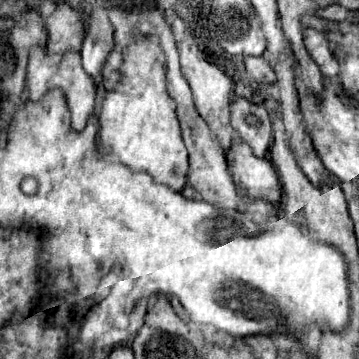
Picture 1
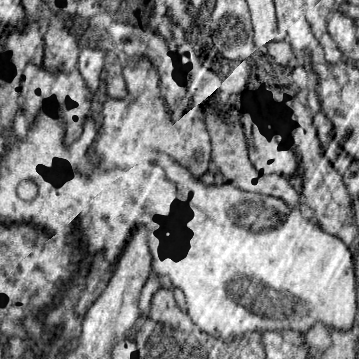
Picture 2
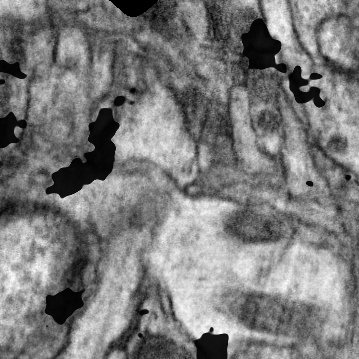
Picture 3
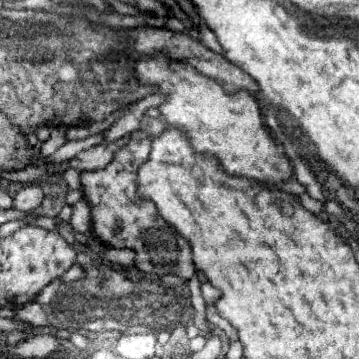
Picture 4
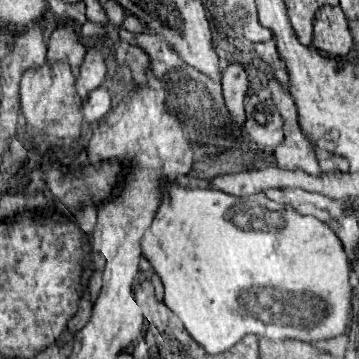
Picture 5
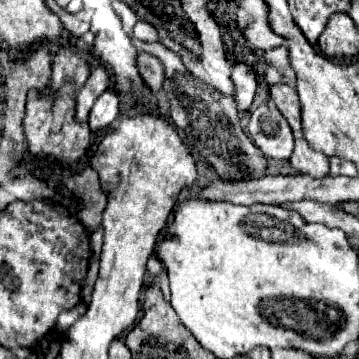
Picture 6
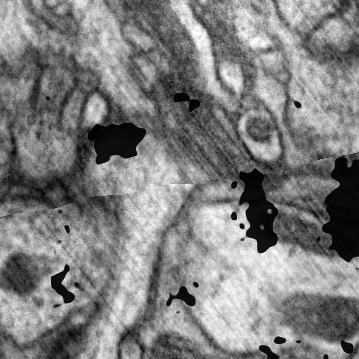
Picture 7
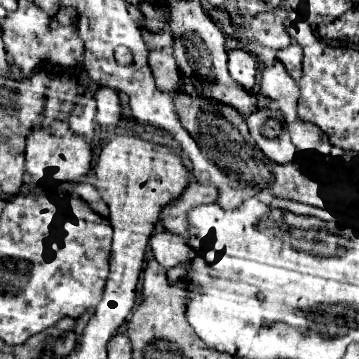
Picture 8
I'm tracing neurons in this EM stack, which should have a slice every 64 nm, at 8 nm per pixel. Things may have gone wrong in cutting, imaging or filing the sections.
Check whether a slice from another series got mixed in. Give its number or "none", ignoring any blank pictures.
4

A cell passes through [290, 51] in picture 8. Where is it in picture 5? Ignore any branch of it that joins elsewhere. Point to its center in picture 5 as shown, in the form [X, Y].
[269, 52]

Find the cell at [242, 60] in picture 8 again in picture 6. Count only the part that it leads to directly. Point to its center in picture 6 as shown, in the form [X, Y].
[245, 82]

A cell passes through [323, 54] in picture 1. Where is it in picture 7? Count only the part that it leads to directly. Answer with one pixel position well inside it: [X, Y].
[335, 34]

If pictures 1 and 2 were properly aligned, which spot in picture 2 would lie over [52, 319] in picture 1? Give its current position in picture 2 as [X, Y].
[55, 314]

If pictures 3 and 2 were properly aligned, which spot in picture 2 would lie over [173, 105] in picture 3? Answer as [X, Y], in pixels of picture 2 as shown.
[161, 115]

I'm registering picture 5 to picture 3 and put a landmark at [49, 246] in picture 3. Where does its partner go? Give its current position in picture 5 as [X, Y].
[56, 255]

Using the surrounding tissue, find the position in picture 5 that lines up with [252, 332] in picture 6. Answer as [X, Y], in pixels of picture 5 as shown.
[245, 323]

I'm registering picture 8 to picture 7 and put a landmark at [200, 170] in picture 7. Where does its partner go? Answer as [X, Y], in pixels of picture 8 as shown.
[211, 168]

